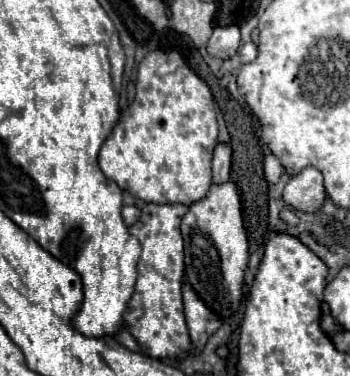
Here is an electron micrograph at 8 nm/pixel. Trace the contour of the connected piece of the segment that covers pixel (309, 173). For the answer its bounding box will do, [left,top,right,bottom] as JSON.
[284,168,324,212]

